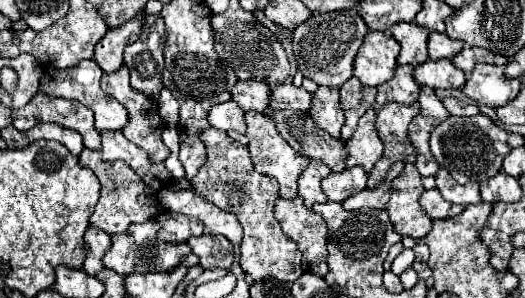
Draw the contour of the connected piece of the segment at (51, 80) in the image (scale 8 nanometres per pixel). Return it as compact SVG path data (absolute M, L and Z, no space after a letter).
M82 61L74 67L68 69L52 69L46 71L42 77L42 87L40 91L46 95L54 95L54 97L64 97L64 99L74 99L86 107L90 107L96 115L96 129L98 131L110 131L110 129L122 129L128 115L126 109L110 95L106 95L100 89L100 77L102 77L102 69L94 63L94 61Z

